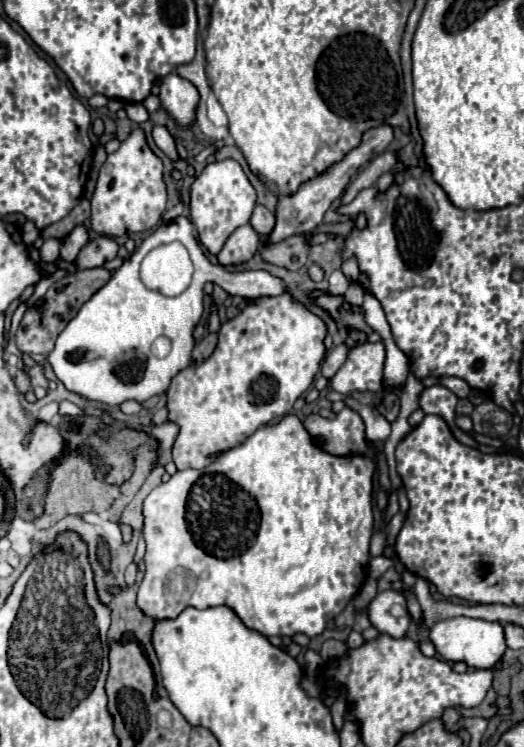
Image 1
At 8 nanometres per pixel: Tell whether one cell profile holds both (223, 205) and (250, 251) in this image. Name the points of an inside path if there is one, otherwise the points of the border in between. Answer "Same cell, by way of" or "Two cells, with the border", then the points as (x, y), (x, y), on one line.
Two cells, with the border (217, 256), (222, 250), (224, 243), (228, 240), (228, 237), (238, 227), (249, 224)

